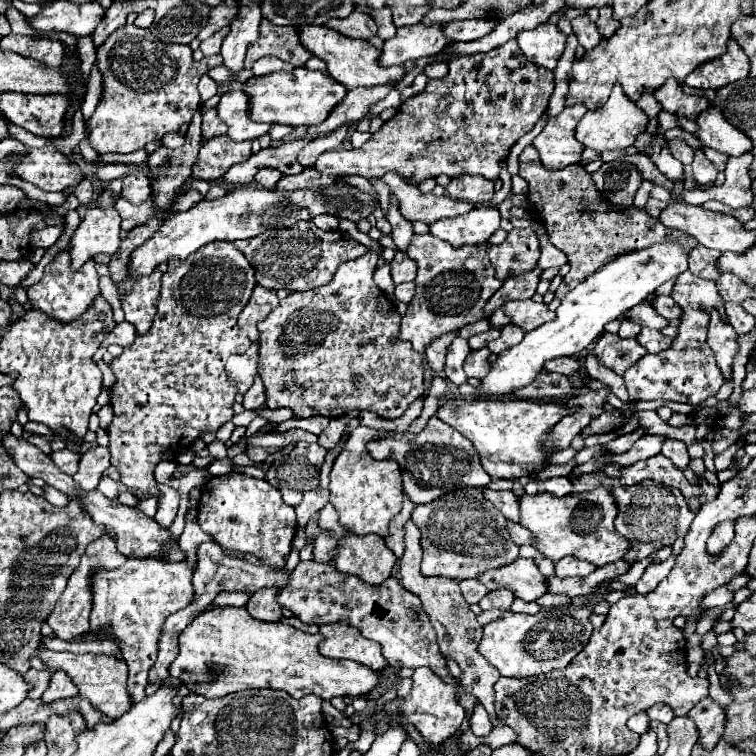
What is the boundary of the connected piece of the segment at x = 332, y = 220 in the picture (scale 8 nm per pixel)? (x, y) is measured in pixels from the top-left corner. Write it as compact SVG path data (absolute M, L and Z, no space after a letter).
M318 215L312 220L315 225L324 231L338 230L338 219L331 215Z

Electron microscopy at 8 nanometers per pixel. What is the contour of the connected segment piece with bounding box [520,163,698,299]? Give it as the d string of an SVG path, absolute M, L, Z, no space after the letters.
M522 163L520 177L524 177L530 185L528 203L532 215L536 215L540 223L544 223L550 241L560 251L566 253L570 263L570 273L564 277L562 285L556 291L558 299L562 299L568 291L572 291L572 287L576 287L588 275L592 275L606 259L616 257L622 251L648 249L654 243L674 241L680 243L686 249L686 253L690 253L698 245L696 239L664 227L658 219L650 217L646 211L640 209L608 211L608 207L600 203L596 187L592 187L592 175L586 173L582 165L566 167L564 171L548 171L542 167L542 163Z

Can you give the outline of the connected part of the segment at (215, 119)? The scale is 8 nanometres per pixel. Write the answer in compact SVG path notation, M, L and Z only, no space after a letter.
M216 107L208 109L204 113L204 123L202 123L202 131L204 131L204 139L208 139L210 135L222 135L228 131L228 127L224 127L224 123L220 121L218 113L216 113Z

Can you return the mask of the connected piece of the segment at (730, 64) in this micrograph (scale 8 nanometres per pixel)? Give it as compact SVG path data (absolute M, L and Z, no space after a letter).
M730 39L728 51L722 57L716 57L708 63L702 63L686 77L686 85L696 89L718 89L728 83L734 83L738 79L744 79L750 73L750 61L742 47Z

